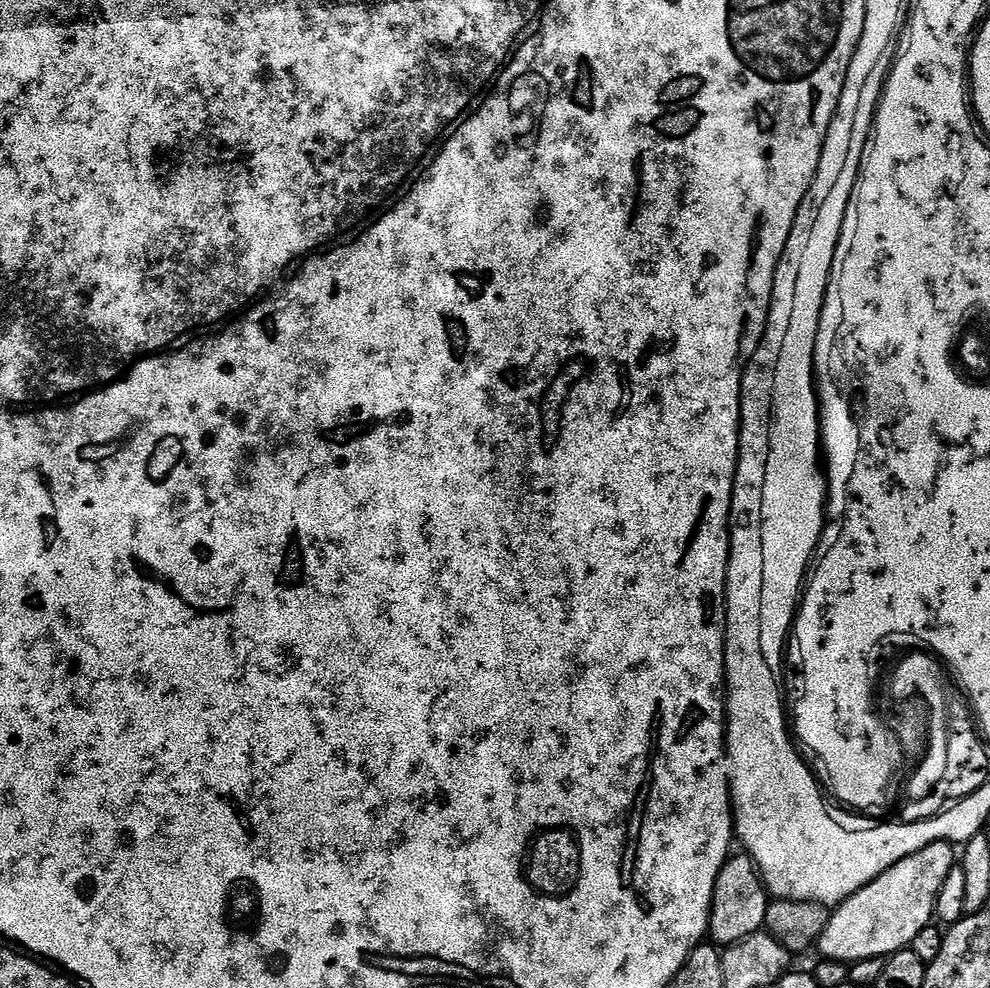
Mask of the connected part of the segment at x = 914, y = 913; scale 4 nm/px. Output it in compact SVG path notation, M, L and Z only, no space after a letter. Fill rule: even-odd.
M943 840L918 850L918 854L910 854L910 858L883 872L850 899L842 901L829 915L828 925L818 945L820 956L851 966L857 960L875 956L887 958L909 947L918 930L933 923L938 890L942 890L946 874L950 874L957 864L957 849Z

